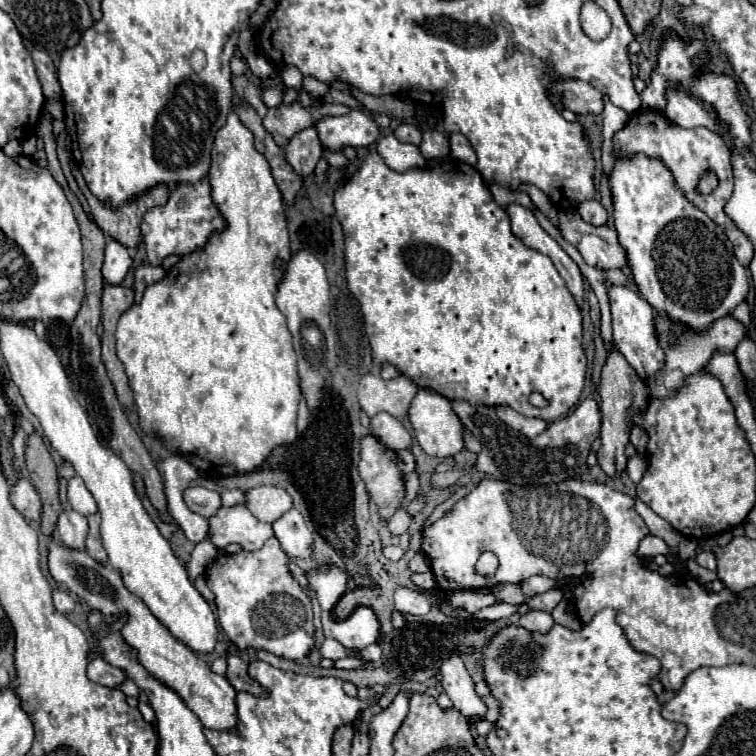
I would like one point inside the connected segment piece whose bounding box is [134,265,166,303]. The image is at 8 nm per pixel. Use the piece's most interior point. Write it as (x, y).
(145, 275)

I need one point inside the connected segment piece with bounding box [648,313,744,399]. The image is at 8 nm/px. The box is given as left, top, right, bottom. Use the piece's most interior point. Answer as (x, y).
(686, 352)

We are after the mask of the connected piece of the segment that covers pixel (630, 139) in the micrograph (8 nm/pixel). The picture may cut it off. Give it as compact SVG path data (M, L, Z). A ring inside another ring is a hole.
M638 111L638 115L634 115L628 125L624 125L624 129L620 129L614 135L614 149L618 153L646 153L650 157L660 157L668 169L672 169L676 183L680 185L680 189L684 191L684 195L704 213L708 213L708 217L712 221L716 221L716 225L720 229L724 229L724 233L730 237L732 245L734 245L734 255L740 261L740 265L748 267L748 263L752 261L752 245L750 241L744 237L744 233L740 233L740 229L730 221L730 217L724 213L724 203L730 199L732 195L732 167L730 167L730 155L728 155L728 147L726 143L722 143L722 137L710 129L682 129L674 123L670 123L664 113L656 113L656 111ZM712 167L718 175L718 189L712 191L710 195L702 195L698 193L698 179L702 177L702 173Z

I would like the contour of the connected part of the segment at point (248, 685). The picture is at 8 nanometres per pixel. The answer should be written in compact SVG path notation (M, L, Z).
M228 655L228 657L226 657L226 675L224 675L224 677L228 679L228 683L230 683L236 691L248 691L248 693L256 693L256 695L264 693L264 691L260 689L260 685L256 685L256 681L252 681L252 679L248 677L246 667L248 667L248 663L246 663L244 659L240 659L238 655Z

